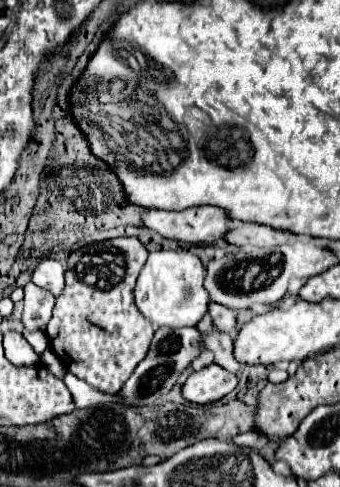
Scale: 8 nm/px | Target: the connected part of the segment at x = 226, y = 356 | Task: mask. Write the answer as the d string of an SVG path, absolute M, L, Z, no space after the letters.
M209 314L197 324L197 328L201 330L201 334L203 334L203 338L205 338L205 348L215 354L215 362L217 362L219 366L227 368L229 372L235 372L235 374L237 374L239 364L233 364L235 360L233 360L233 352L231 352L231 346L233 346L231 342L233 342L233 338L231 338L229 334L217 332L217 330L213 328L213 324L211 324L211 316L209 316Z

